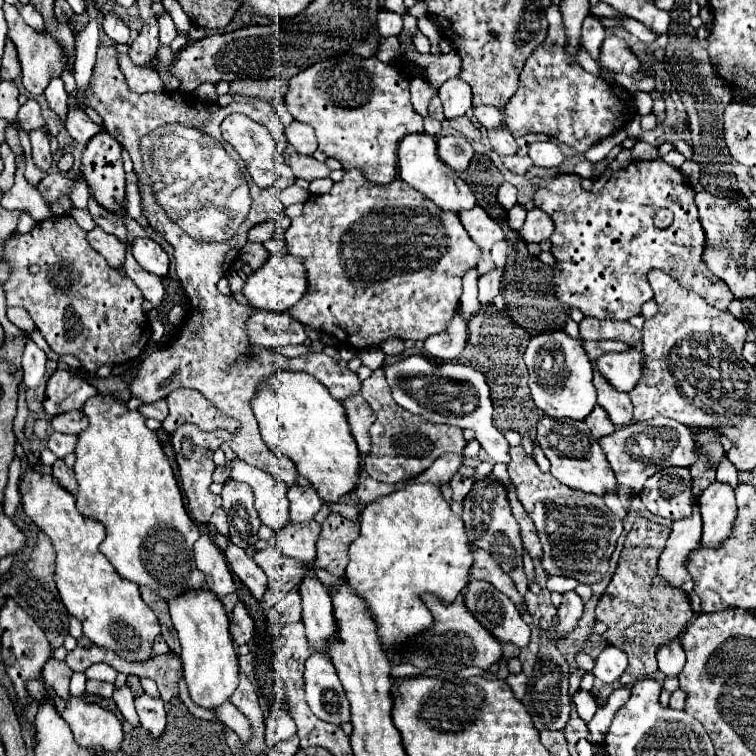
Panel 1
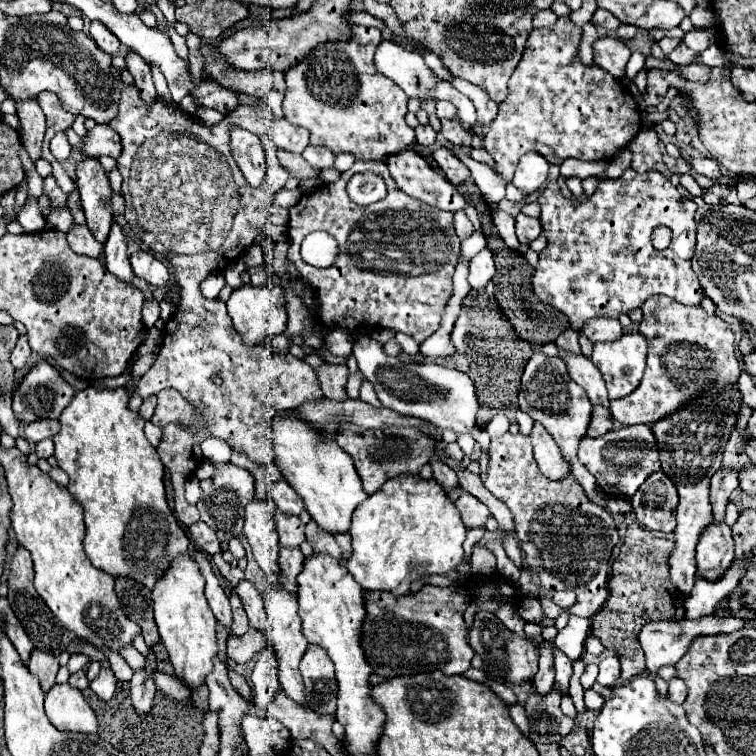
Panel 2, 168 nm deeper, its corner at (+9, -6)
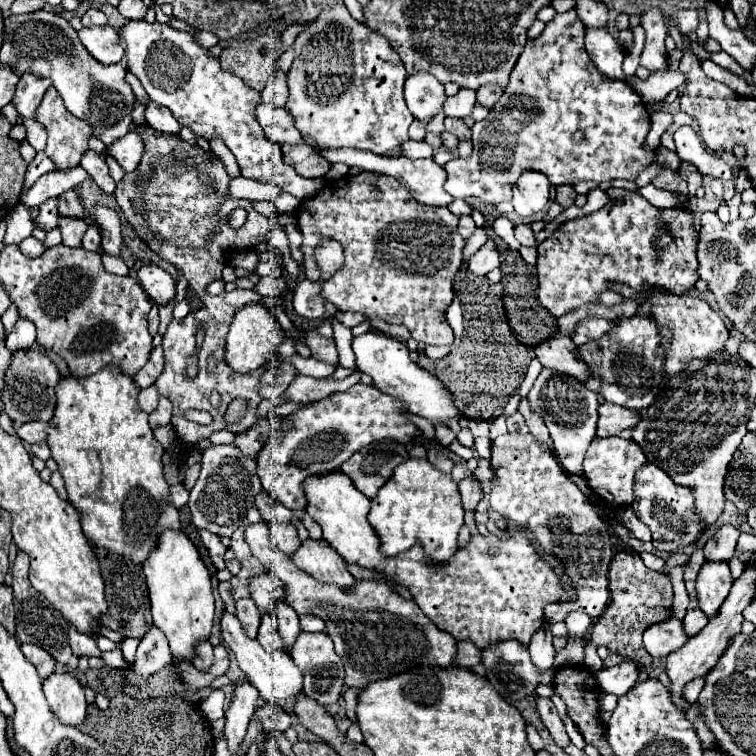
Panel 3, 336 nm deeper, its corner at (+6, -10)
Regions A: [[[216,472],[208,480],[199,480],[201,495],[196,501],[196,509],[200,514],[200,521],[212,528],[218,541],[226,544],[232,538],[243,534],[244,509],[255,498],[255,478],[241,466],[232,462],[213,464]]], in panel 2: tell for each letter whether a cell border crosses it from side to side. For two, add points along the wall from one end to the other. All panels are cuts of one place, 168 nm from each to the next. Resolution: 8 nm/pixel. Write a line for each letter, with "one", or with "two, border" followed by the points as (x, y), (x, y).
A: one

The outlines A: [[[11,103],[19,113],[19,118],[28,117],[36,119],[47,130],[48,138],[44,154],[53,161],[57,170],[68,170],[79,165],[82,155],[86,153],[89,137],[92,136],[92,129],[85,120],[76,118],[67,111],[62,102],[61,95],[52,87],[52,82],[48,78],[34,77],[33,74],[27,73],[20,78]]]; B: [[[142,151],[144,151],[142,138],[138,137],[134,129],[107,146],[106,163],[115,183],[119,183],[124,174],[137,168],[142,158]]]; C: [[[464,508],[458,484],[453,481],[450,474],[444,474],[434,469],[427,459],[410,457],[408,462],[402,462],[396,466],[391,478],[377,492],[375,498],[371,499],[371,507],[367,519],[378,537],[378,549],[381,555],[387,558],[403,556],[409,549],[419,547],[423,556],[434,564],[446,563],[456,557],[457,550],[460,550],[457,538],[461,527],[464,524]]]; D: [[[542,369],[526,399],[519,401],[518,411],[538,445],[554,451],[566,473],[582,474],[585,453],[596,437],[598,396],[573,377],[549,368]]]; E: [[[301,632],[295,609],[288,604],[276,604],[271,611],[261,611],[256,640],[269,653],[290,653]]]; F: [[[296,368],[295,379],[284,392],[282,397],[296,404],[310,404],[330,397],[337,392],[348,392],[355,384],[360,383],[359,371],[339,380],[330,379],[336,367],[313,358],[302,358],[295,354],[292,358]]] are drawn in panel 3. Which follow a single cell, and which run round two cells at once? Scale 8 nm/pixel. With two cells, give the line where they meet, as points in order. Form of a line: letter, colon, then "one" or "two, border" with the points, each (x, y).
A: two, border (51, 87), (42, 95), (36, 111), (36, 118)
B: two, border (107, 154), (114, 159), (125, 173)
C: one
D: two, border (527, 399), (529, 408), (544, 422), (554, 450)
E: two, border (269, 612), (277, 619), (277, 633), (282, 640), (283, 650)
F: two, border (297, 373), (315, 378), (329, 377)

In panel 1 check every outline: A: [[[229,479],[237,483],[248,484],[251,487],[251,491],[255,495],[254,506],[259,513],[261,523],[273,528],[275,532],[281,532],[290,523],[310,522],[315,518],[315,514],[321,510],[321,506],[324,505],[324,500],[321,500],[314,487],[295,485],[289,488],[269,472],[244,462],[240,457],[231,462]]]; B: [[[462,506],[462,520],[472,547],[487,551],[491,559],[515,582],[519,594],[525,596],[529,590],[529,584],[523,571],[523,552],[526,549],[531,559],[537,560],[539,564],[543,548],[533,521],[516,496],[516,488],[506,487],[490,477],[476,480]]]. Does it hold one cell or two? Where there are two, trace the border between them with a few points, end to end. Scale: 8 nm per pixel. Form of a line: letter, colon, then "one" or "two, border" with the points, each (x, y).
A: two, border (289, 488), (287, 490), (287, 498), (290, 522)
B: two, border (509, 488), (507, 499), (512, 516), (518, 524), (525, 548)

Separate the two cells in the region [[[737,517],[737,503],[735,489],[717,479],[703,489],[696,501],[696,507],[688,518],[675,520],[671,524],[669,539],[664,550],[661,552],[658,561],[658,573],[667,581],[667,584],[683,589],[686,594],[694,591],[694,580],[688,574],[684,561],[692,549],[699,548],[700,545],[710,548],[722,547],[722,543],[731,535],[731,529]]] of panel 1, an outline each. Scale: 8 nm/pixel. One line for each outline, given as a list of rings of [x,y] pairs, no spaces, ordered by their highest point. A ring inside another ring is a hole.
[[[717,479],[703,489],[696,501],[701,515],[702,545],[718,548],[731,535],[737,517],[735,489]]]
[[[698,507],[688,518],[675,520],[671,524],[669,539],[658,561],[658,573],[667,584],[683,589],[686,594],[694,591],[694,580],[688,574],[684,561],[692,549],[702,545],[702,526]]]

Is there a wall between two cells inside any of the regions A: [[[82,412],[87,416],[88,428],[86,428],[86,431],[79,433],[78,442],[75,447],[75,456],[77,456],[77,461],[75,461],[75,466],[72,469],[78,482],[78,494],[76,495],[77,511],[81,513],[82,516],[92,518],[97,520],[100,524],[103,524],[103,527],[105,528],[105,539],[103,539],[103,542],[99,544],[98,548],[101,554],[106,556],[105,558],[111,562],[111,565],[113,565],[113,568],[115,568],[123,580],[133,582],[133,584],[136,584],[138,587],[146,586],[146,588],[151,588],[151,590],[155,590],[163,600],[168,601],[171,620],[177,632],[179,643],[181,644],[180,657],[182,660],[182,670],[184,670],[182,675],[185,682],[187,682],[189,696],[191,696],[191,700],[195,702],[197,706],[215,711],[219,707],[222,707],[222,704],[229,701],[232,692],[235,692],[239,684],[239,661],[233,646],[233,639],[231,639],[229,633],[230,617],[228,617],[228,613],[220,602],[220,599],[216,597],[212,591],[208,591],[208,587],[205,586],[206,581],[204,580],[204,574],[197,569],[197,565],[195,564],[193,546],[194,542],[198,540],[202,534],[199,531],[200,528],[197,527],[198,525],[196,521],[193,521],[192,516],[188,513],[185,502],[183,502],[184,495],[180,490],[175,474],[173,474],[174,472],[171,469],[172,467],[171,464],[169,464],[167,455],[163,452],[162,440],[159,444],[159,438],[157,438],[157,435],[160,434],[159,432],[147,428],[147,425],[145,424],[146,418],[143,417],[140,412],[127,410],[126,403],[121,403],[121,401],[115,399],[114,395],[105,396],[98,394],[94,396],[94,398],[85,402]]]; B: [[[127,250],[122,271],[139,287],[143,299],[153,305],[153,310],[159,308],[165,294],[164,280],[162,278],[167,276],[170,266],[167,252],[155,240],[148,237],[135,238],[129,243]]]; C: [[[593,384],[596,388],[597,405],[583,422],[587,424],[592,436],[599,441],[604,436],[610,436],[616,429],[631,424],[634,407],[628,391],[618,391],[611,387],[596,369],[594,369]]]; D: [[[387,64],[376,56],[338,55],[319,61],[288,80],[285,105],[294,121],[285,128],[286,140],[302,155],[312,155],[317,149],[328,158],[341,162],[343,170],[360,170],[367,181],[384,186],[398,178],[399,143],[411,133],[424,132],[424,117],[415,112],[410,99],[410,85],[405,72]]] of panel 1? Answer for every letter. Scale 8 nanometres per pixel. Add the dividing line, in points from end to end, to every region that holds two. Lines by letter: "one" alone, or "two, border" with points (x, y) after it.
A: two, border (205, 586), (198, 590), (184, 592), (168, 601)
B: two, border (129, 246), (131, 255), (144, 269), (162, 277)
C: two, border (597, 405), (607, 414), (610, 422), (616, 428)
D: two, border (294, 121), (306, 123), (312, 129), (318, 148)

